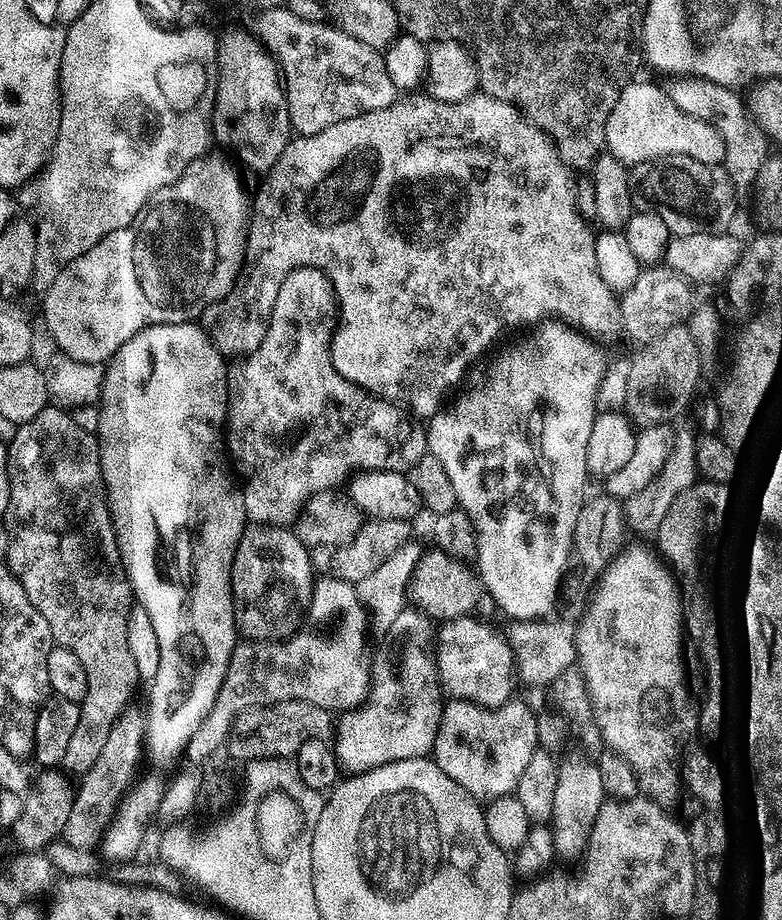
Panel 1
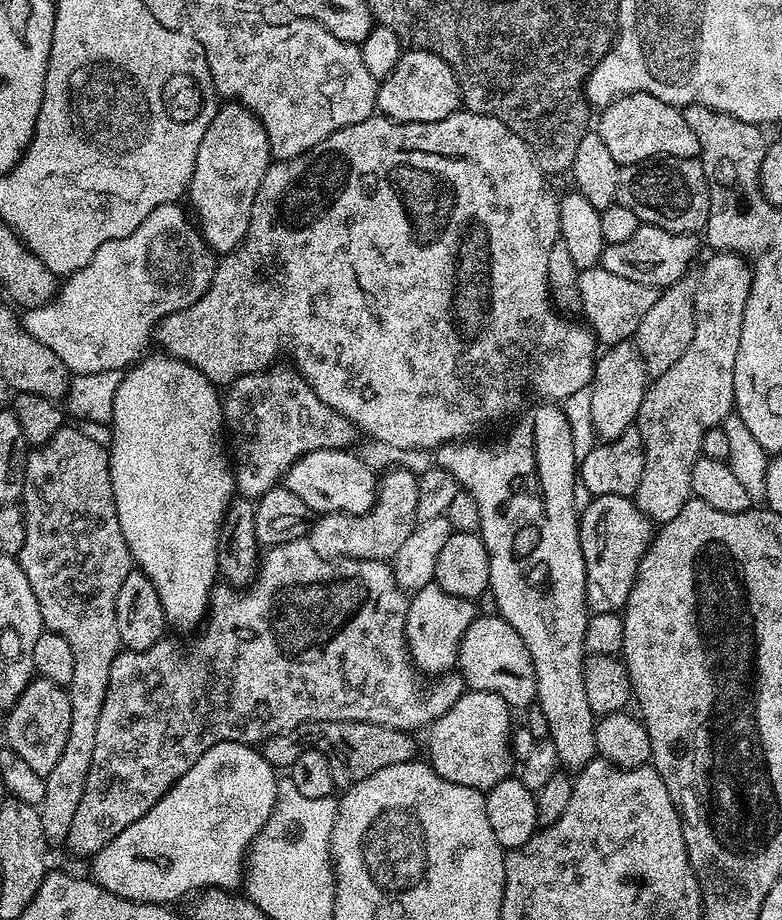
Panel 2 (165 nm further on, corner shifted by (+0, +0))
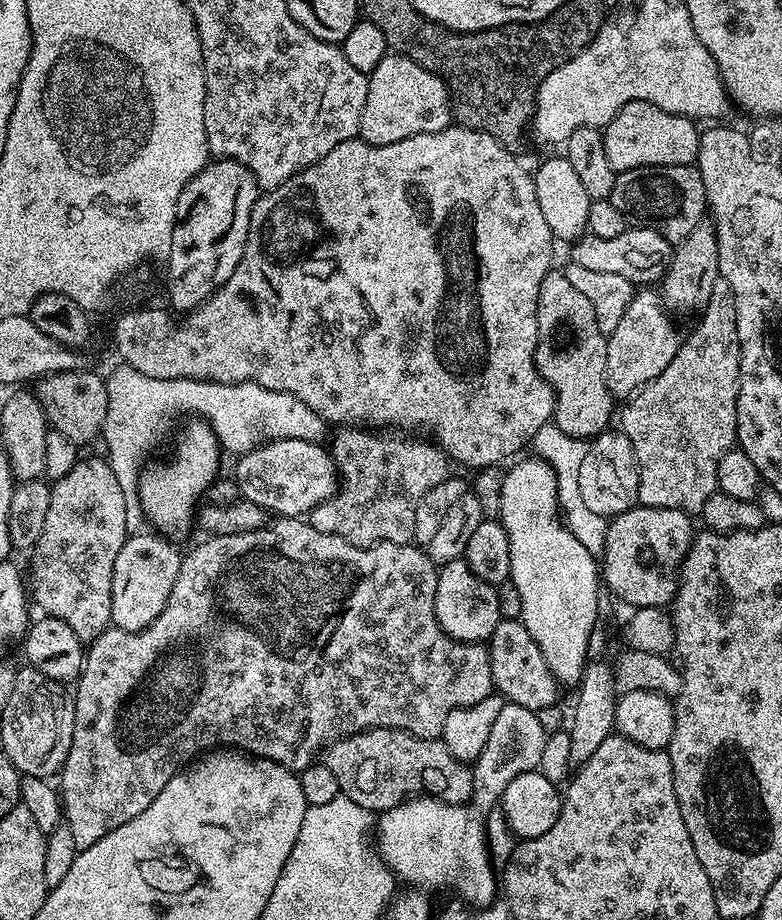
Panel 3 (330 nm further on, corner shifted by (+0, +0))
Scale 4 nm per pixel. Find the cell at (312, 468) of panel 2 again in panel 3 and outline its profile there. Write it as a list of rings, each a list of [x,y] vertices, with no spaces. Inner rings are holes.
[[[273,440],[239,457],[234,479],[241,497],[280,518],[300,518],[336,493],[338,469],[324,444],[300,440]]]

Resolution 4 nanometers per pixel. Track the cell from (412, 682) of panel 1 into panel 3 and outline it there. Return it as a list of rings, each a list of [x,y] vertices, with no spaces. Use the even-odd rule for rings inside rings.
[[[463,558],[439,565],[438,590],[434,594],[434,614],[442,630],[451,640],[461,640],[467,644],[478,644],[492,639],[494,630],[502,619],[498,606],[498,588],[487,584]]]

